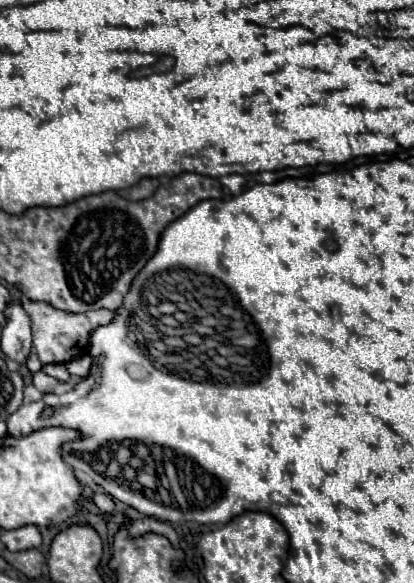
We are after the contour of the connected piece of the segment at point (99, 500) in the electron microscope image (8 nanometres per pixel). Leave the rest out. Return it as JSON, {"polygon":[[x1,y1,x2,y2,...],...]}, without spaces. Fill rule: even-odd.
{"polygon":[[95,492,91,500,93,500,93,504,95,504,101,512,113,512,113,508,115,508,113,498,111,498,109,494,105,494,105,492]]}

